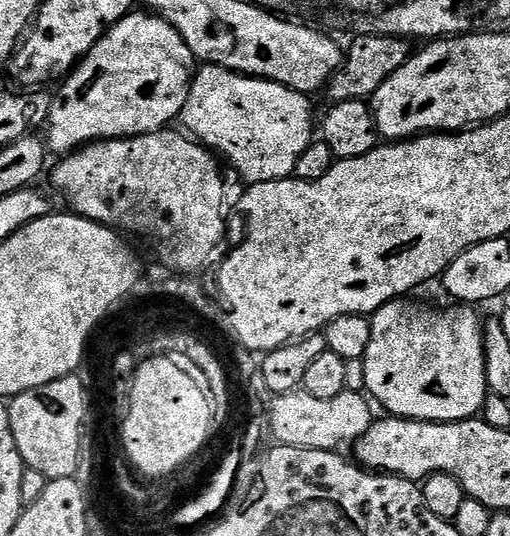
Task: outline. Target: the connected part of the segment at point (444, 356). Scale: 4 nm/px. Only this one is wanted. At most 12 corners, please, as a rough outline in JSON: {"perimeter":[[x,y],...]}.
{"perimeter":[[473,307],[372,314],[368,396],[394,417],[476,418],[490,394]]}

